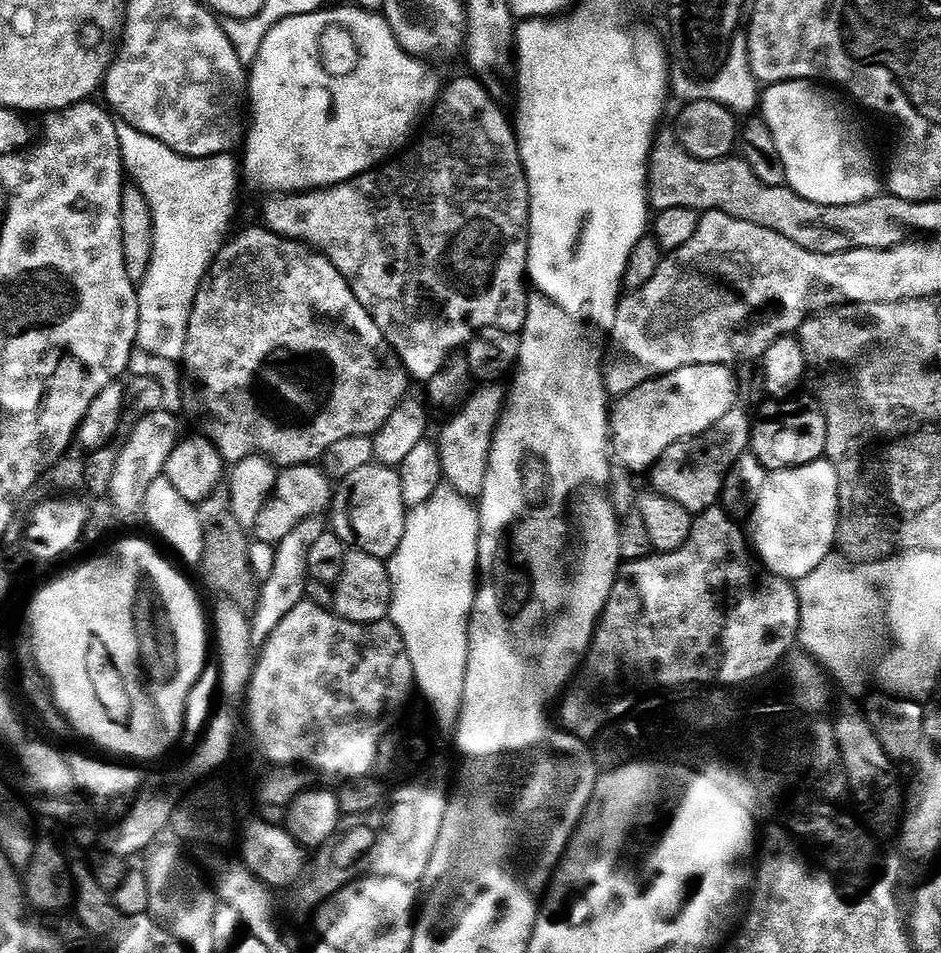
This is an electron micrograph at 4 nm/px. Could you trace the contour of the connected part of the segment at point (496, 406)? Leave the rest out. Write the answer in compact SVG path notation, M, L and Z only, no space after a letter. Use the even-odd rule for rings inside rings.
M496 382L477 387L465 404L449 419L453 420L441 430L440 438L438 437L443 477L451 487L457 488L462 495L469 498L479 498L484 493L492 439L506 403L505 389L500 387Z

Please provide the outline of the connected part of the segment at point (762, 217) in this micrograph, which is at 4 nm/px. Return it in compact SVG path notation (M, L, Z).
M670 128L661 129L653 141L648 164L648 199L649 205L658 212L670 208L688 208L697 212L718 211L730 214L740 221L754 222L755 225L774 230L775 233L790 238L802 247L806 240L836 240L836 236L844 236L844 220L840 220L840 216L848 212L848 206L832 206L832 212L836 212L836 216L832 216L832 220L820 220L820 216L828 216L828 206L825 204L810 202L787 185L766 186L765 183L758 181L743 157L729 156L714 161L698 159L684 149L675 131Z

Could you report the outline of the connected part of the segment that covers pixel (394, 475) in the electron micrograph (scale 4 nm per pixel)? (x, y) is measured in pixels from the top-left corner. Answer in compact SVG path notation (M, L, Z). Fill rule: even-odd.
M373 462L339 481L330 509L330 528L336 531L342 543L352 544L348 546L387 561L402 542L409 511L404 504L399 471L387 464Z

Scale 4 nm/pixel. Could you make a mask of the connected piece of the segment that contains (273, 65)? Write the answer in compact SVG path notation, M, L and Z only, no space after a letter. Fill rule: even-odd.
M355 6L332 8L329 12L324 11L317 10L310 14L286 18L282 22L275 24L270 30L270 34L266 34L266 38L260 47L260 56L250 68L252 124L250 120L250 127L247 129L246 139L242 144L242 149L244 148L242 176L245 181L248 179L254 187L268 192L264 194L295 194L298 192L311 192L313 188L330 188L334 184L341 184L347 180L352 180L355 176L360 176L368 171L369 168L375 168L385 163L397 149L409 143L408 135L411 134L412 127L416 124L416 116L423 114L424 107L426 107L426 112L429 105L437 99L442 87L442 80L439 80L424 65L427 63L423 59L412 56L400 45L399 40L392 33L392 27L389 26L383 15L366 12L363 8Z

